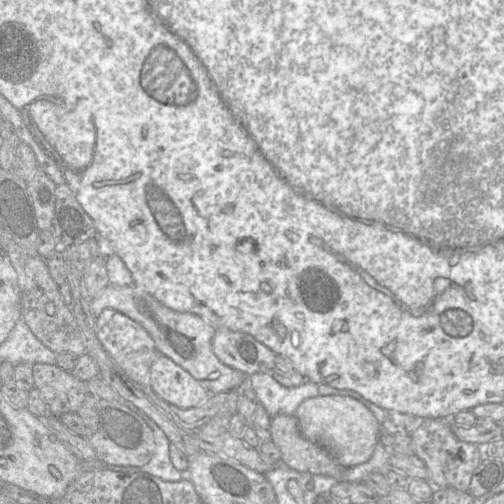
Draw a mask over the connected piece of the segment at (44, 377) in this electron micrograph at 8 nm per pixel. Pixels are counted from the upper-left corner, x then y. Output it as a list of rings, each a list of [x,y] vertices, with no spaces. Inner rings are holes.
[[[56,364],[32,365],[34,387],[48,405],[48,414],[75,413],[89,394],[87,384]]]

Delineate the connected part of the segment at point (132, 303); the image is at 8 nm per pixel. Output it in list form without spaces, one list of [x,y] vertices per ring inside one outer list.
[[[109,284],[96,297],[91,299],[90,306],[91,312],[95,318],[97,318],[104,309],[111,308],[121,312],[122,314],[128,316],[129,318],[140,324],[151,336],[158,353],[166,355],[177,365],[189,372],[206,388],[206,390],[210,394],[226,392],[248,384],[248,375],[240,370],[236,370],[223,364],[214,354],[212,350],[212,339],[216,332],[216,328],[211,324],[205,322],[198,315],[174,311],[161,304],[149,293],[134,284],[124,287],[118,287]]]

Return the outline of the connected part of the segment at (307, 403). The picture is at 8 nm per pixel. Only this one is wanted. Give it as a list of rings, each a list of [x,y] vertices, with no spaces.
[[[343,395],[316,396],[304,400],[296,409],[302,435],[325,447],[342,466],[349,468],[367,462],[380,440],[380,424],[360,401]]]

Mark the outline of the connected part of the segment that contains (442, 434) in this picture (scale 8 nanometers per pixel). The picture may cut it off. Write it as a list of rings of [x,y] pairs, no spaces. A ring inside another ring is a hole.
[[[420,419],[419,426],[410,436],[413,452],[426,464],[430,480],[442,488],[468,492],[474,470],[481,461],[477,445],[459,440],[451,429],[449,419]]]

